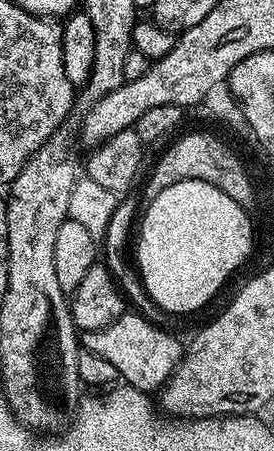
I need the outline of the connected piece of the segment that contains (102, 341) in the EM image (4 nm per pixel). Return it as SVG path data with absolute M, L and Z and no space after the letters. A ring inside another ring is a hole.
M137 311L123 313L116 323L91 333L82 333L80 337L81 348L96 351L96 355L108 359L108 363L116 366L119 378L125 384L136 387L141 393L150 395L161 390L169 377L174 373L174 368L182 360L184 352L183 342L178 342L172 334L161 325L154 325L146 320Z

